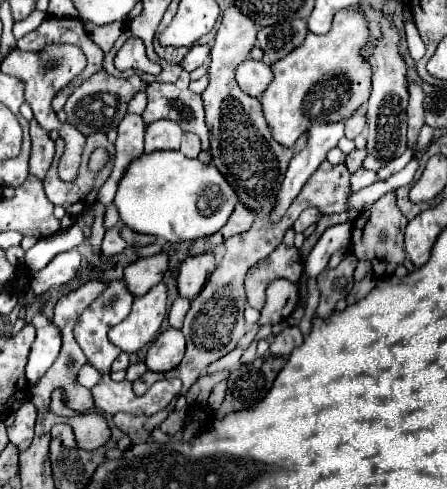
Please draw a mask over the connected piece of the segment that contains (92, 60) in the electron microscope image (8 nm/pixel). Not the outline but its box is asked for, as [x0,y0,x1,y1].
[17,16,103,112]

